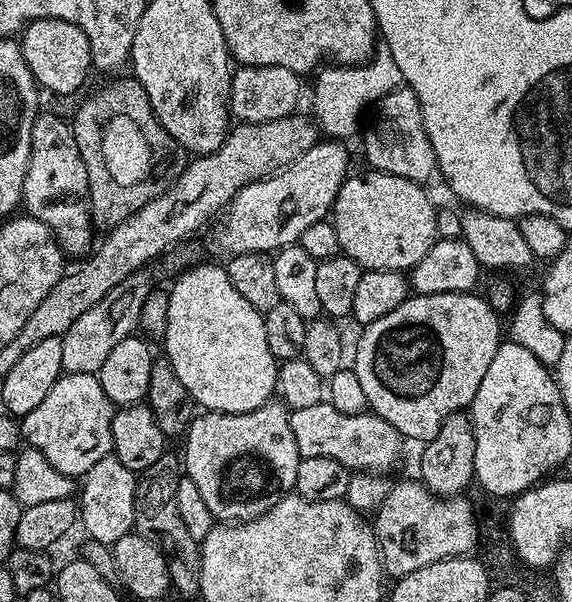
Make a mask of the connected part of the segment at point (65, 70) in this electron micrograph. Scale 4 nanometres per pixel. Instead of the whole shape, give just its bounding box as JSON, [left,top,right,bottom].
[18,17,93,93]

